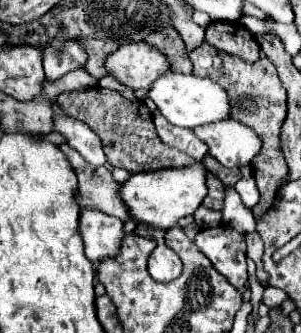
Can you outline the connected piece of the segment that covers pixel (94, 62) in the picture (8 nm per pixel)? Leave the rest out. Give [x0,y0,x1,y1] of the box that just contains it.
[77,38,117,78]

